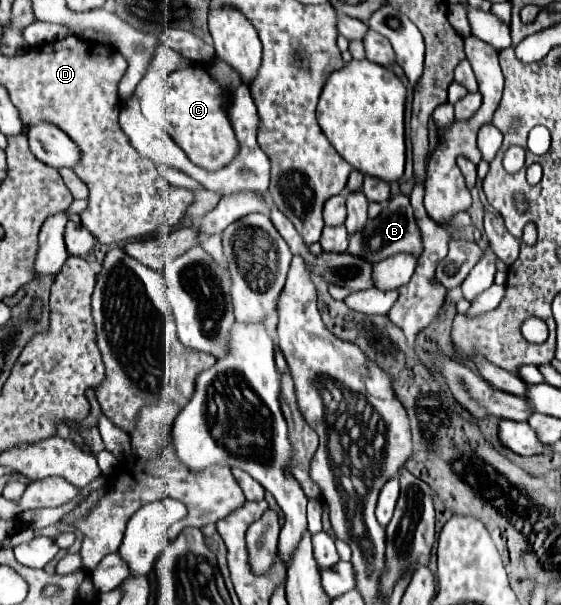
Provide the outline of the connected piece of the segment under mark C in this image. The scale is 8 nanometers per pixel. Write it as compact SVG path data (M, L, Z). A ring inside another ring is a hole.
M200 64L182 68L166 79L150 76L146 70L134 96L140 100L146 121L157 122L158 128L166 130L166 134L186 152L192 164L204 170L220 170L236 156L238 142L226 112L228 96Z

